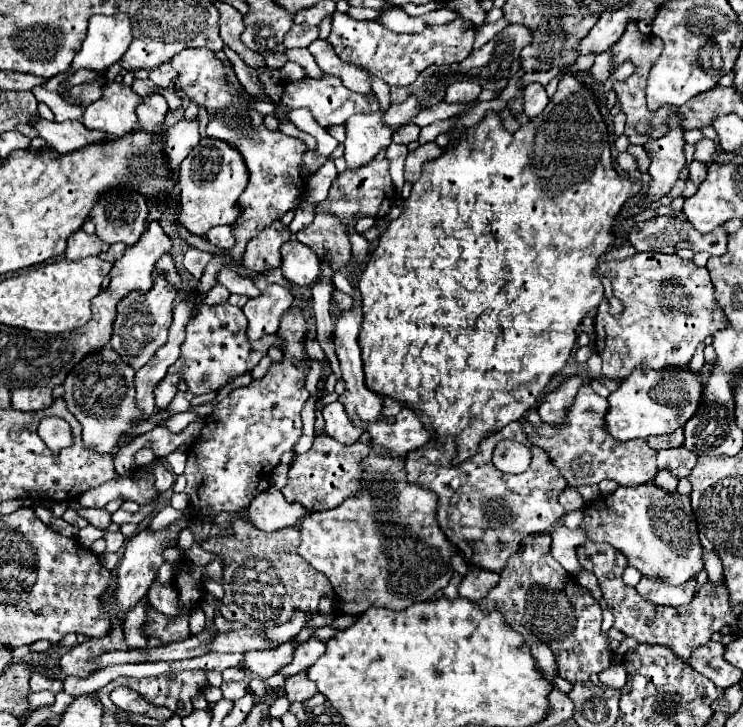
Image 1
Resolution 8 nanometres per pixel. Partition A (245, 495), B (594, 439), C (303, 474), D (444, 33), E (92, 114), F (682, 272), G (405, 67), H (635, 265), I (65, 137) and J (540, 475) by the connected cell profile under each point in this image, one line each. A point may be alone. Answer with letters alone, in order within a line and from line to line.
A
B
C
D G
E
F H
I
J

